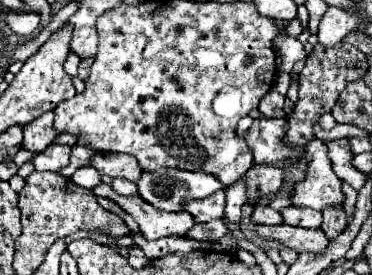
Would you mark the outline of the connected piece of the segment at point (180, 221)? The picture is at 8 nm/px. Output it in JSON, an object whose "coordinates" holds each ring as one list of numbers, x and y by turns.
{"coordinates":[[101,182,94,189,96,196,104,197,116,202,124,212,128,212,142,236,146,240,158,240,164,236,184,236,196,222,188,212,160,212,144,202,140,196,120,196,113,188]]}

